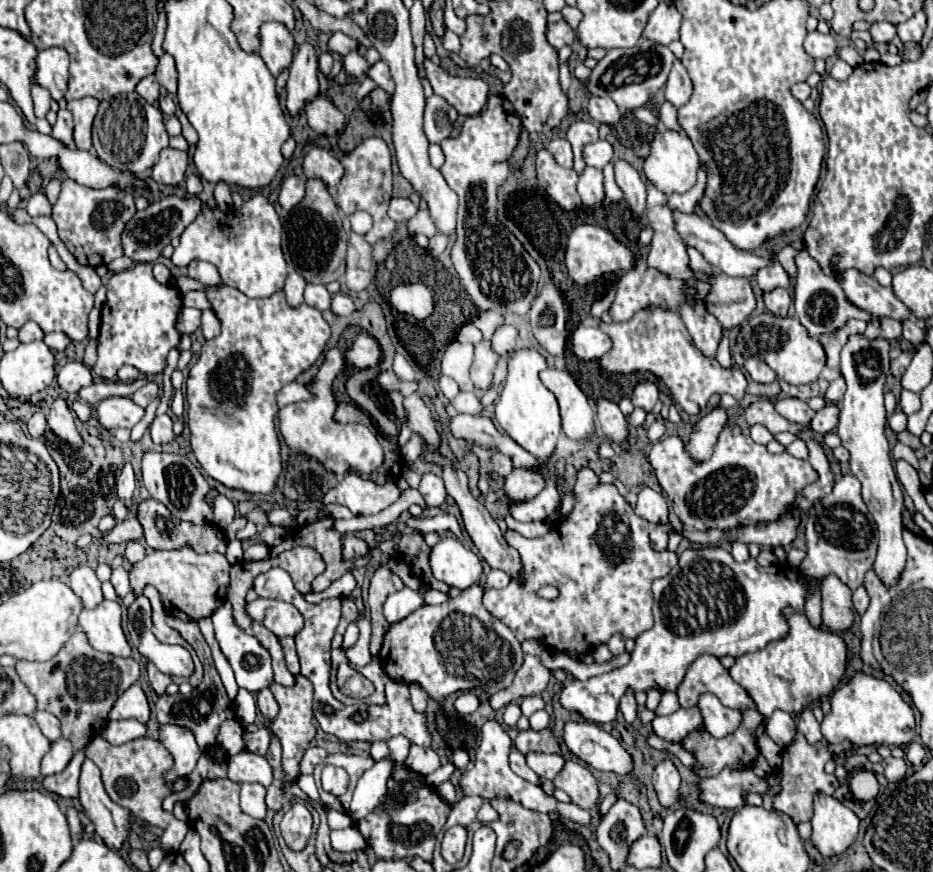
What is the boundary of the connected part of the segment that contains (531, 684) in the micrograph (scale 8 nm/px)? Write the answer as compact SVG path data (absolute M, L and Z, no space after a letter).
M526 655L522 667L518 669L514 683L504 689L498 691L490 697L490 705L492 709L502 709L506 705L510 705L512 701L518 703L524 697L532 697L532 695L542 695L548 687L548 669L540 663L540 657L534 655Z

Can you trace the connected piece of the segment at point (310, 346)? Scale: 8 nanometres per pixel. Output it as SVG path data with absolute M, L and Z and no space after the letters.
M176 281L176 285L182 293L202 289L222 323L222 333L204 343L202 355L186 381L192 453L202 473L224 487L272 495L282 473L274 425L276 391L292 383L324 353L330 325L310 305L290 309L282 291L268 299L250 299L228 285L220 289L204 289L198 281Z

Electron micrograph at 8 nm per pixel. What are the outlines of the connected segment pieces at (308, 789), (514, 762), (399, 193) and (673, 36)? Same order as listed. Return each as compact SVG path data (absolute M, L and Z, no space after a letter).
M300 775L300 777L298 777L298 785L300 785L300 789L310 797L310 801L322 803L322 801L320 801L320 795L318 795L318 787L316 787L312 775Z
M512 747L510 749L510 767L512 767L512 771L516 773L516 775L520 775L522 779L526 779L526 781L530 781L530 783L540 783L540 779L538 779L538 775L526 765L526 757L516 749L516 747Z
M394 175L394 197L408 197L410 193L412 185L402 175Z
M660 3L648 19L644 29L644 37L652 41L660 41L662 45L670 45L678 39L678 29L682 23L680 11L672 3Z

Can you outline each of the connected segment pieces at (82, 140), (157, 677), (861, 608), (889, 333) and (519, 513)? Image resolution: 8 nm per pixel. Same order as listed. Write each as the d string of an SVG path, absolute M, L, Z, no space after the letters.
M82 97L68 101L68 109L74 115L74 143L82 151L92 151L92 121L98 111L98 99Z
M146 663L146 669L148 669L148 677L150 677L152 689L154 689L158 695L162 695L164 689L172 683L172 677L170 677L170 675L164 675L162 671L158 671L154 663Z
M858 587L852 595L852 601L854 601L854 609L858 611L858 615L862 615L866 609L868 609L868 603L870 603L870 597L866 593L864 587Z
M884 319L882 321L882 337L886 339L898 339L902 335L902 323L892 321L892 319Z
M546 485L546 489L540 491L532 501L510 503L510 513L514 519L522 523L544 521L560 507L560 499L562 499L562 493L554 485Z

